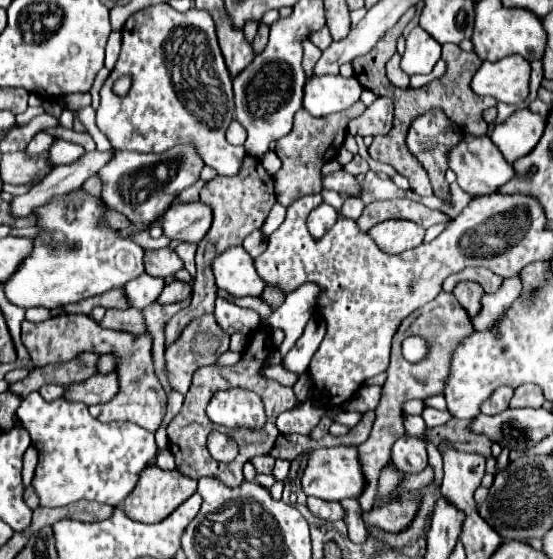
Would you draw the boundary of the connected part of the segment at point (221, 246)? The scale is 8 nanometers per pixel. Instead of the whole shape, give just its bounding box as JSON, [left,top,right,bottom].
[165,156,275,346]

